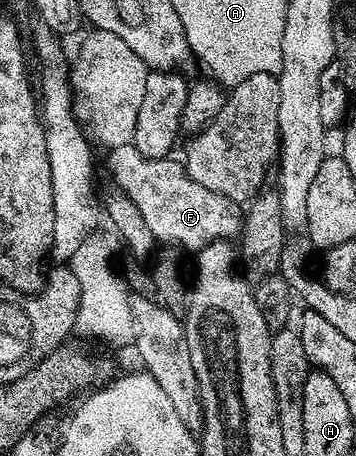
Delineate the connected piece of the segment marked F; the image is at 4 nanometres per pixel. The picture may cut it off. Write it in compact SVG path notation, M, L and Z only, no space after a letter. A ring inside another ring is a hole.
M132 144L112 149L106 156L112 179L124 189L120 190L127 200L134 203L137 211L141 211L156 242L170 243L184 251L198 251L214 241L240 236L243 228L240 206L209 191L209 187L201 187L201 183L193 180L178 160L143 157Z

